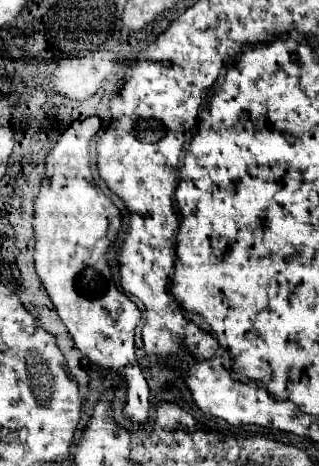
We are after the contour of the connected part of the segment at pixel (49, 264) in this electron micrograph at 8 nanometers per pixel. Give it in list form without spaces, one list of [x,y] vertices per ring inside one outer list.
[[[97,116],[75,120],[47,156],[43,186],[35,198],[35,270],[75,346],[93,364],[113,368],[125,376],[127,404],[123,412],[135,424],[143,424],[149,416],[149,386],[139,368],[133,342],[141,312],[117,290],[107,258],[121,230],[121,212],[95,184],[89,158],[89,144],[101,130],[101,122]]]

